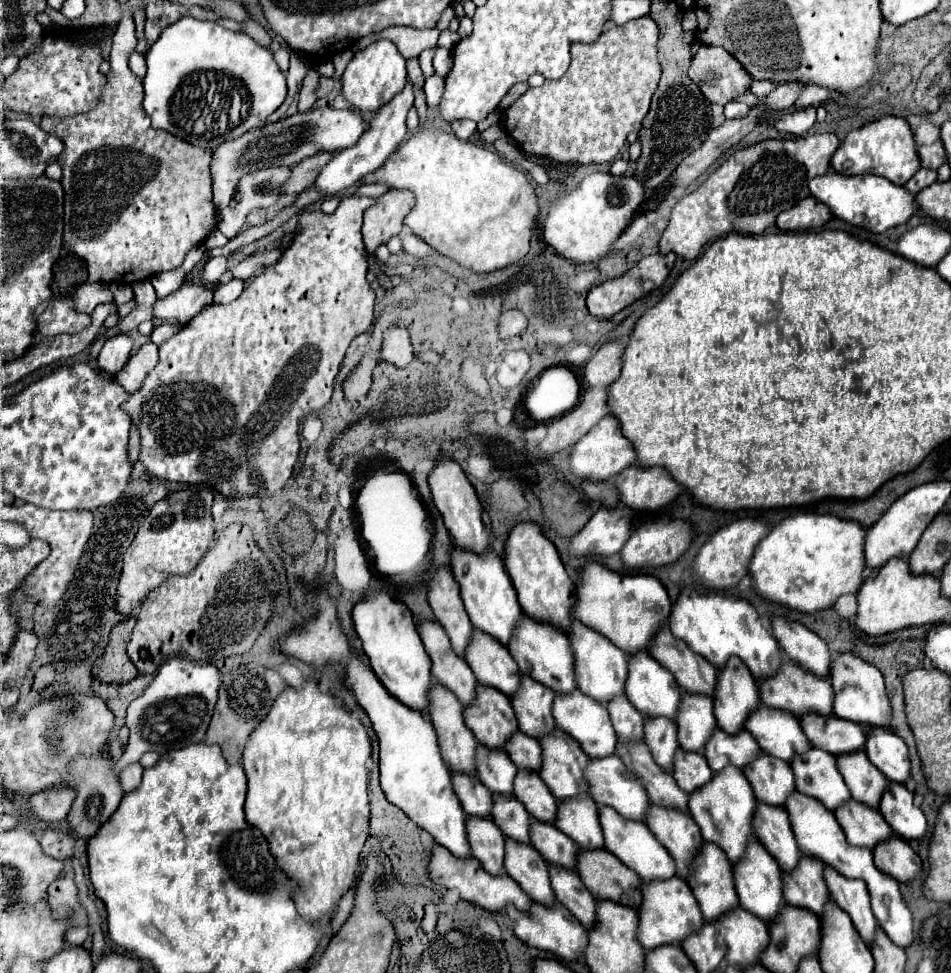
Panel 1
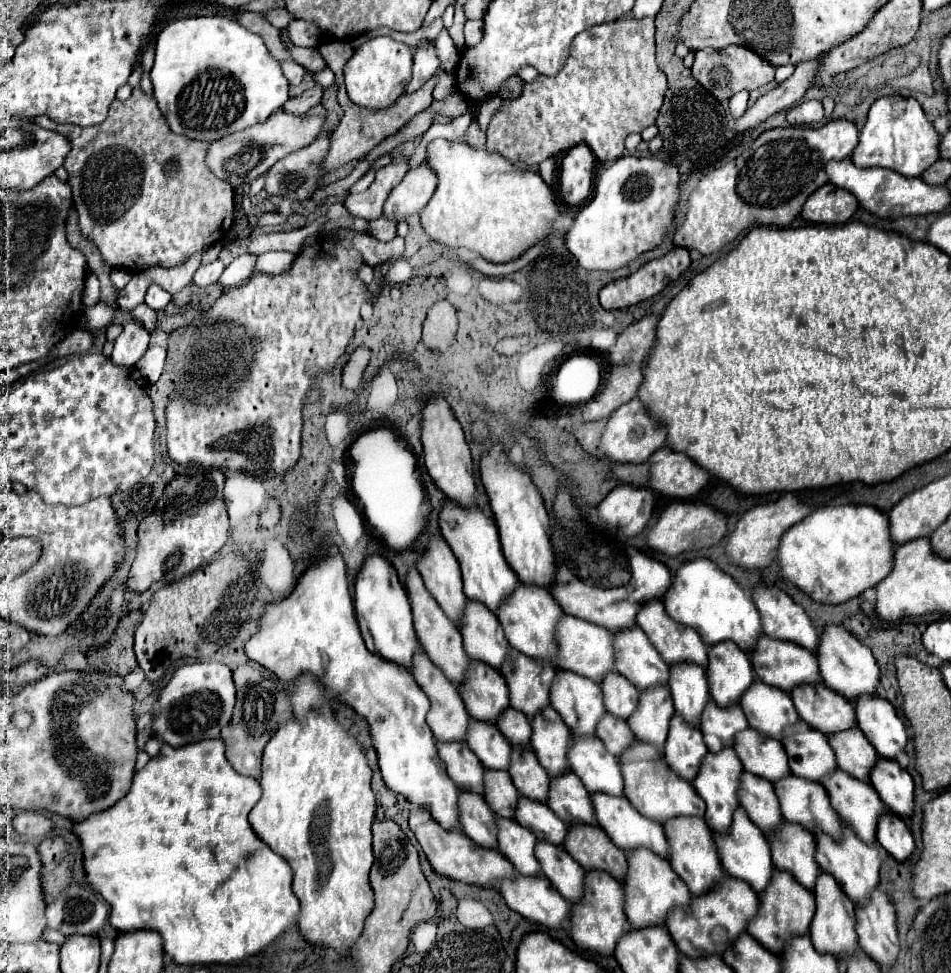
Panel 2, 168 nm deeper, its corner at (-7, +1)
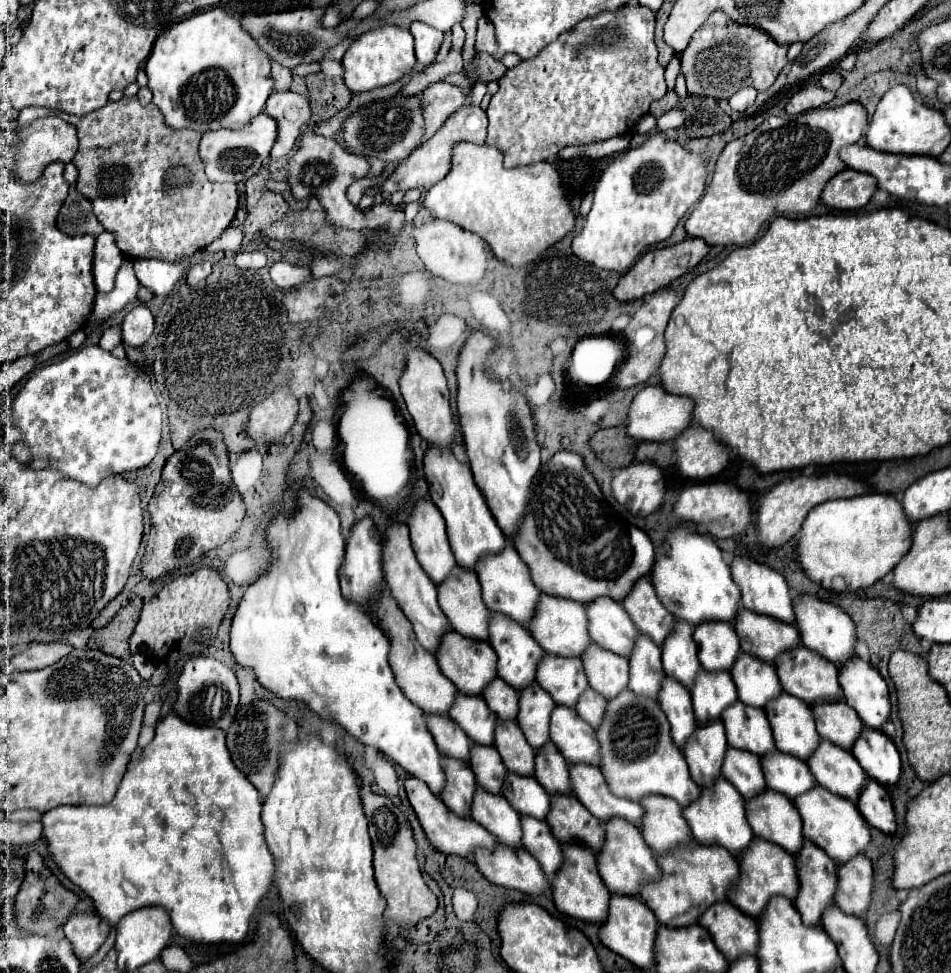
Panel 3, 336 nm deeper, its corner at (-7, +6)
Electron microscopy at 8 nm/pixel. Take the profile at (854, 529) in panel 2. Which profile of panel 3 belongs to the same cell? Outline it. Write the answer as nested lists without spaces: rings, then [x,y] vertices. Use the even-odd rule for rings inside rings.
[[[870,492],[870,494],[846,498],[846,500],[830,500],[830,502],[824,502],[822,506],[812,508],[810,514],[806,516],[806,522],[802,524],[798,546],[796,546],[798,562],[806,572],[806,576],[812,582],[820,584],[822,588],[838,594],[854,592],[858,588],[868,588],[876,584],[900,562],[906,550],[910,550],[910,542],[912,542],[910,532],[912,532],[910,522],[904,518],[902,504],[898,502],[896,496]]]

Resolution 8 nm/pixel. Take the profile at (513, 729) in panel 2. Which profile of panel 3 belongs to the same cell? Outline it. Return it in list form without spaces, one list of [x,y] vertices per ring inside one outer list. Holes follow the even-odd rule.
[[[496,678],[486,686],[486,694],[482,694],[488,708],[500,718],[500,720],[516,720],[518,718],[518,692],[510,690],[506,682]]]

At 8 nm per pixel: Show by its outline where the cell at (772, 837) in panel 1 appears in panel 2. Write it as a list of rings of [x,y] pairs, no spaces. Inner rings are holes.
[[[742,771],[738,801],[746,809],[748,817],[760,827],[760,831],[768,833],[782,823],[778,797],[774,793],[774,787],[766,783],[766,779],[758,779],[756,775]]]

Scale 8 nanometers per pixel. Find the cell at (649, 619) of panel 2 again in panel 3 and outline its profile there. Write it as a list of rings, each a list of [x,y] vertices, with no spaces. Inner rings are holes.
[[[640,578],[622,606],[626,608],[638,630],[652,638],[658,648],[662,648],[664,640],[676,626],[676,618],[662,606],[652,582],[648,578]]]

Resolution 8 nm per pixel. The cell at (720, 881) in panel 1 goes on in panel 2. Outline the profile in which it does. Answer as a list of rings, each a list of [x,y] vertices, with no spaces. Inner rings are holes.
[[[678,817],[678,819],[668,819],[662,827],[664,827],[664,835],[668,841],[668,849],[670,849],[670,853],[668,853],[670,867],[678,877],[684,879],[684,883],[692,895],[706,893],[714,883],[718,883],[724,877],[724,869],[718,861],[718,853],[714,847],[712,831],[704,819]]]

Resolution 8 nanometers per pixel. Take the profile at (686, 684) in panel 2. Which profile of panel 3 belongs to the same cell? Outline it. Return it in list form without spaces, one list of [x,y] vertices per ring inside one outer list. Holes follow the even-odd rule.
[[[678,620],[678,630],[674,630],[674,634],[666,638],[666,646],[662,646],[662,664],[666,676],[678,680],[684,688],[692,690],[696,674],[700,672],[700,662],[690,624]]]

